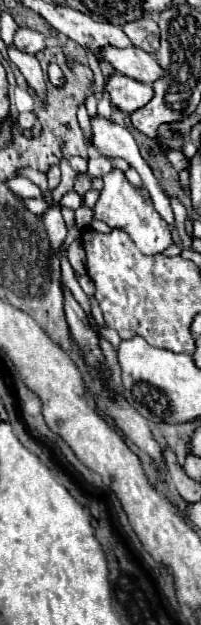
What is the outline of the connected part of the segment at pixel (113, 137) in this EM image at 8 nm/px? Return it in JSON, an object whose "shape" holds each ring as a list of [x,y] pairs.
{"shape":[[[99,114],[93,116],[89,122],[91,122],[91,138],[87,138],[87,146],[91,146],[99,156],[105,156],[105,158],[119,156],[119,158],[127,160],[139,172],[143,184],[147,186],[155,210],[163,216],[163,220],[169,226],[173,226],[175,218],[173,218],[173,210],[169,206],[169,196],[163,190],[163,186],[159,184],[159,180],[155,178],[151,166],[141,156],[131,132],[107,118],[101,118]]]}

